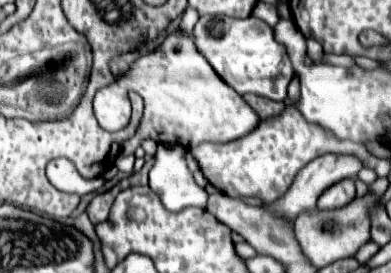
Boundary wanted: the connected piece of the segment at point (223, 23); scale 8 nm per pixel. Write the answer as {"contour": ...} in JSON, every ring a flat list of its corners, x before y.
{"contour":[[226,16,200,18,194,26,194,44,218,76,238,94,258,94,270,100,286,98,286,88,294,78,294,68,286,48,274,38,274,30,264,20,256,16,244,20]]}

